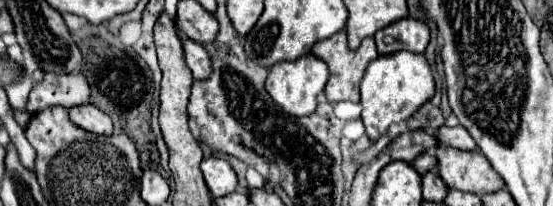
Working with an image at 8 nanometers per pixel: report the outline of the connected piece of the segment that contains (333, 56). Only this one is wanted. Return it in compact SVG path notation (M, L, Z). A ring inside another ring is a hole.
M340 30L338 34L332 34L330 38L324 38L322 42L318 42L312 50L314 56L322 58L328 68L330 68L330 78L328 78L328 84L324 88L324 94L328 98L328 102L342 102L342 100L350 100L350 102L360 102L360 80L364 76L364 70L368 66L368 62L376 60L378 58L378 52L376 52L376 44L374 44L374 38L366 38L358 50L350 50L348 48L348 42L346 42L346 32Z

